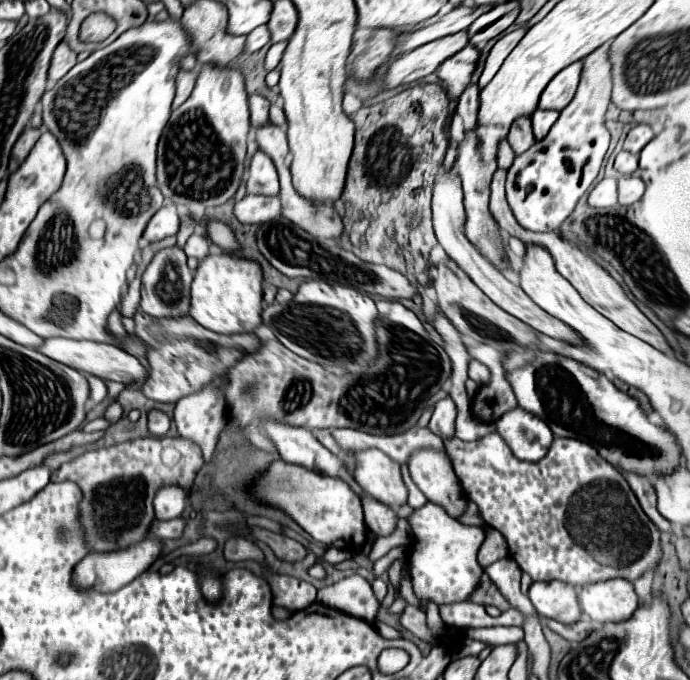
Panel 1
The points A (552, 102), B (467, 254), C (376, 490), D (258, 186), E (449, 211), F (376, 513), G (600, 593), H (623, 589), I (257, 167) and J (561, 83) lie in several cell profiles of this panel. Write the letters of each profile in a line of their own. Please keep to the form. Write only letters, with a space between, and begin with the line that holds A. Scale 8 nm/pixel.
A J
B E
C
D I
F
G H

